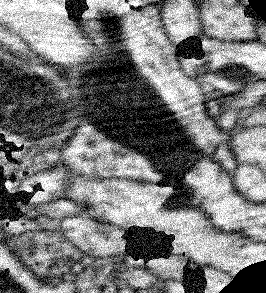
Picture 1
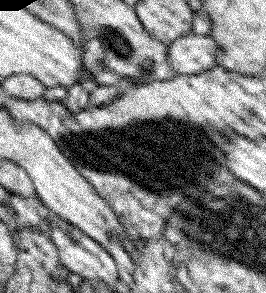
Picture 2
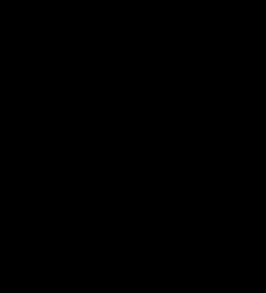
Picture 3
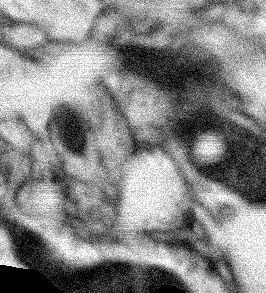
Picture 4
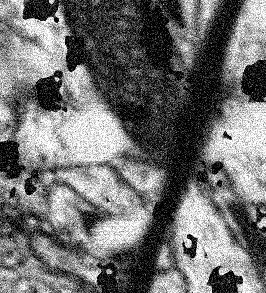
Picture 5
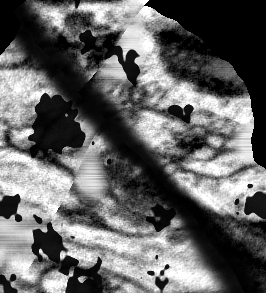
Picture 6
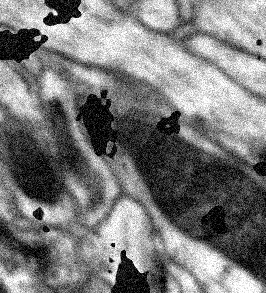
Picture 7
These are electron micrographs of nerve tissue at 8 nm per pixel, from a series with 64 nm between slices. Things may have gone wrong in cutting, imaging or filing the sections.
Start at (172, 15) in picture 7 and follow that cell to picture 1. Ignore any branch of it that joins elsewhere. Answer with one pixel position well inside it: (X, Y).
(180, 18)

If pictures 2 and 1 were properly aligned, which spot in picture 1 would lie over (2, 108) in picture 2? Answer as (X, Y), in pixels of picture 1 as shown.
(244, 227)

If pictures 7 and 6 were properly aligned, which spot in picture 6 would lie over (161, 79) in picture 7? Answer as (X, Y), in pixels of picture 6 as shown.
(121, 241)

